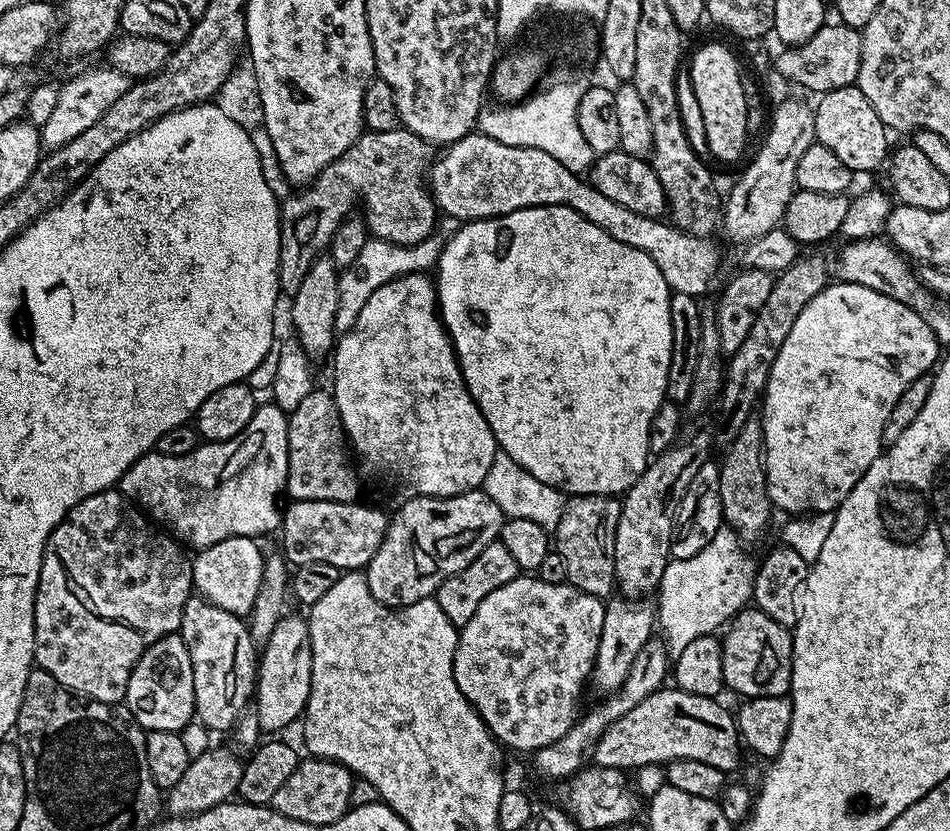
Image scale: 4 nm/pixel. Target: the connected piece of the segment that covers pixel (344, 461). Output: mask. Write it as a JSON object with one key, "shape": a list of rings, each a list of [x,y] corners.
{"shape":[[[314,390],[306,394],[306,398],[302,398],[302,402],[298,402],[296,409],[288,416],[288,428],[287,495],[290,494],[292,500],[321,500],[347,504],[359,501],[361,496],[360,484],[356,481],[357,469],[350,459],[350,448],[346,443],[344,427],[340,424],[340,415],[331,391]]]}

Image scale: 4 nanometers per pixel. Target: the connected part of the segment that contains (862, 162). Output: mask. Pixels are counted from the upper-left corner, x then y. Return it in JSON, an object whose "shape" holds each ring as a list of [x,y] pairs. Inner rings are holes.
{"shape":[[[839,88],[833,92],[823,93],[819,97],[820,105],[815,105],[816,113],[816,139],[834,154],[838,154],[838,162],[842,162],[854,174],[872,172],[880,163],[885,163],[889,155],[888,148],[889,129],[878,118],[874,106],[860,93],[860,89]]]}

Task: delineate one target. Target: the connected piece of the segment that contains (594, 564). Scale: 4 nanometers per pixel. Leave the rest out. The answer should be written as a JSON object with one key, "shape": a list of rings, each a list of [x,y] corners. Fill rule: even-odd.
{"shape":[[[611,496],[571,497],[565,503],[564,513],[554,533],[554,548],[566,562],[568,583],[591,596],[611,597],[617,587],[614,538],[620,505],[621,501]]]}

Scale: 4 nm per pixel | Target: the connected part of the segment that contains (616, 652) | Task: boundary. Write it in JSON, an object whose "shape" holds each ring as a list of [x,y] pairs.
{"shape":[[[612,598],[607,601],[604,610],[604,621],[602,622],[602,634],[598,638],[598,654],[596,655],[596,666],[592,669],[586,685],[587,691],[593,692],[596,698],[607,698],[617,692],[626,682],[630,674],[630,666],[634,666],[634,658],[638,658],[642,646],[653,639],[654,612],[644,604],[639,604],[636,598]]]}

